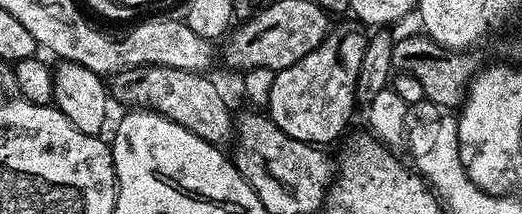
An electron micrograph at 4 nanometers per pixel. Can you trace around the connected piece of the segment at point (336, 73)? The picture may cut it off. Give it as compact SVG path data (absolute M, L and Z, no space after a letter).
M348 31L344 36L332 33L318 45L318 49L306 53L302 61L294 61L294 65L275 72L266 114L282 133L286 133L286 137L325 145L334 142L347 129L352 110L358 107L356 82L365 42L365 36L356 31Z

